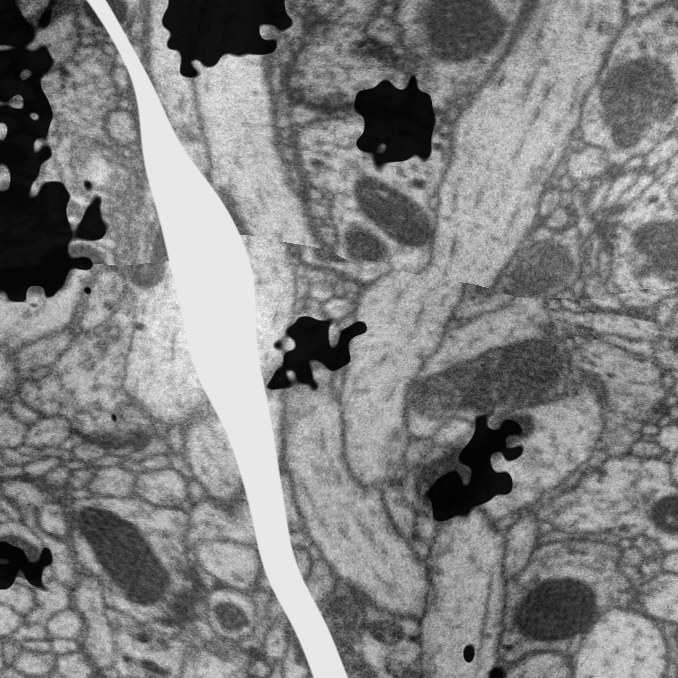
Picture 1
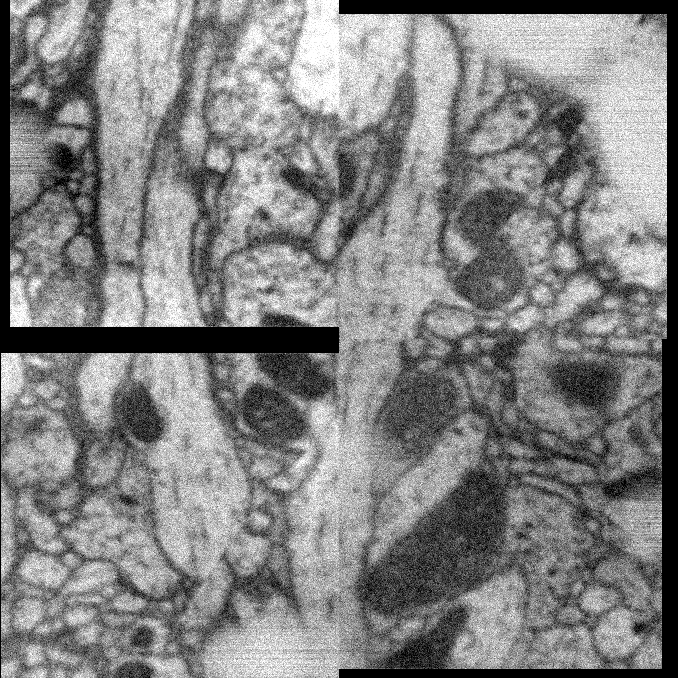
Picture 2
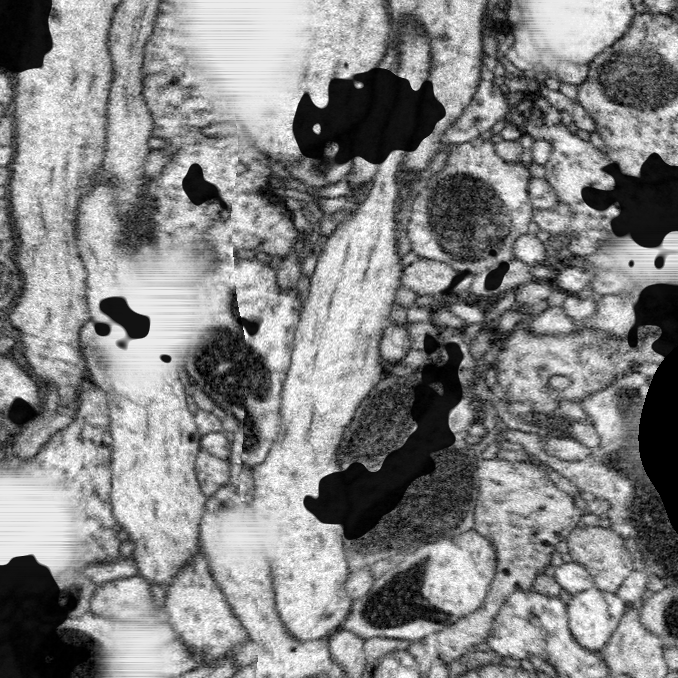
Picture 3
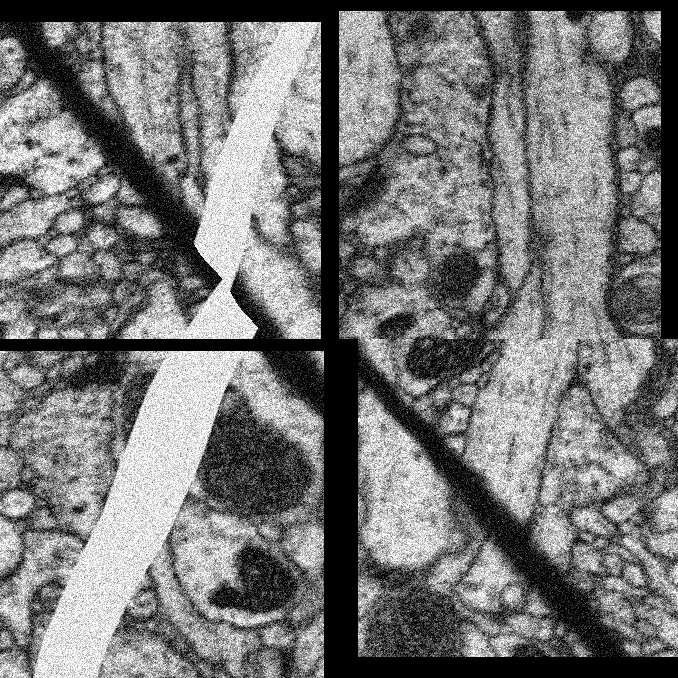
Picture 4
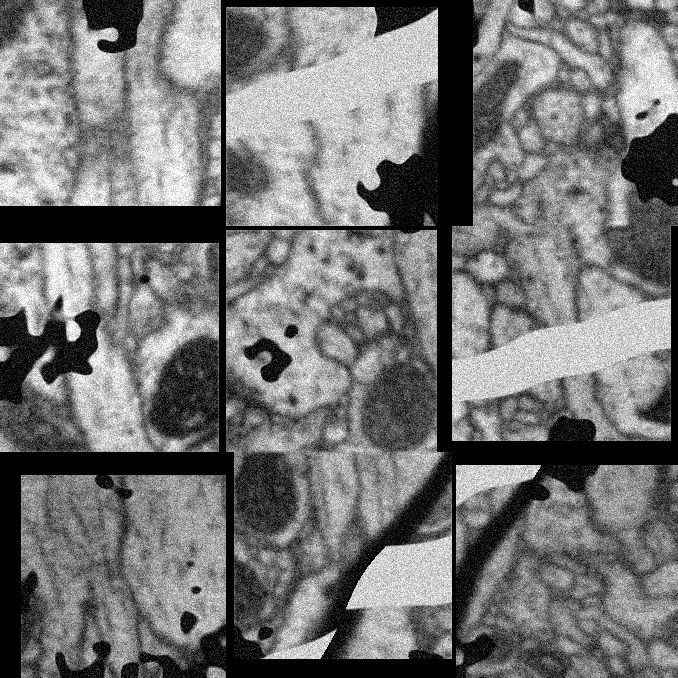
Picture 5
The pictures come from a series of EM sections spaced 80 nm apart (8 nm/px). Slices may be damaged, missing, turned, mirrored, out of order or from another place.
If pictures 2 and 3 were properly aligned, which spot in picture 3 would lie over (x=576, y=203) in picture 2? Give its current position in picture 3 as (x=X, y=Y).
(x=552, y=155)

